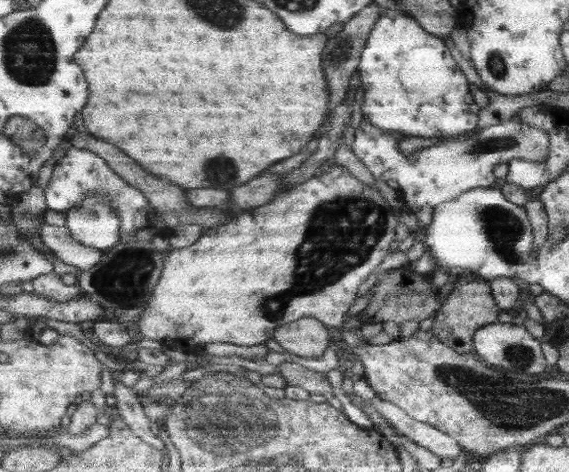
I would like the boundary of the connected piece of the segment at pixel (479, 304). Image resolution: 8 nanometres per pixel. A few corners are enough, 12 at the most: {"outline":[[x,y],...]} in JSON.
{"outline":[[488,282],[449,287],[431,331],[461,354],[497,321]]}

